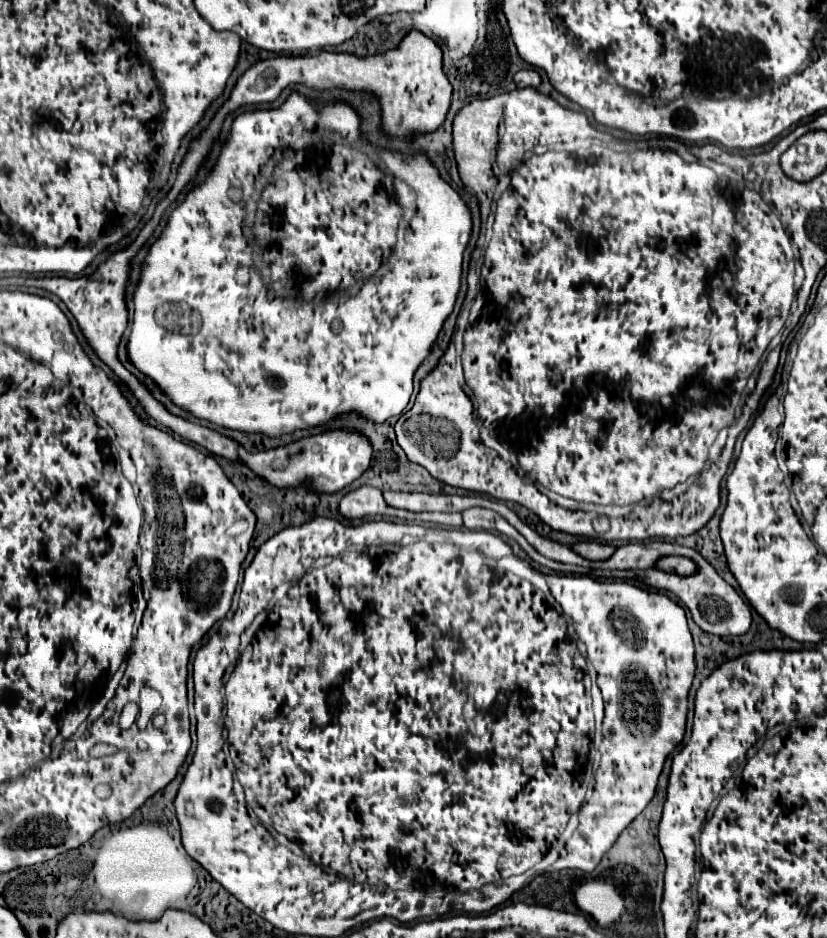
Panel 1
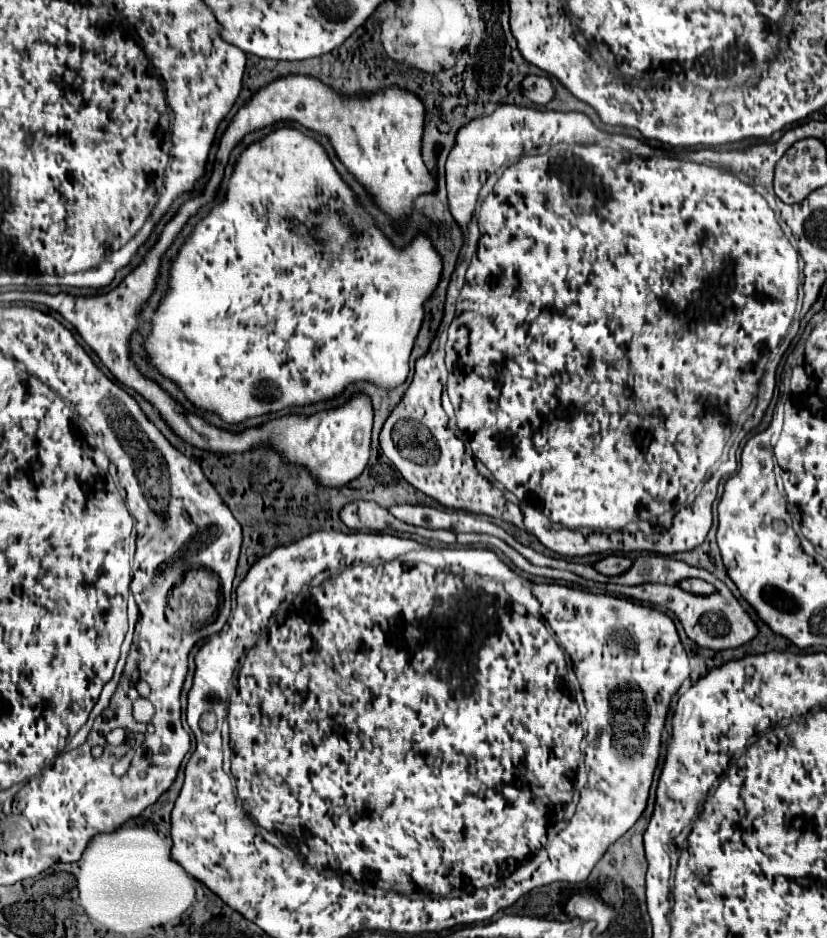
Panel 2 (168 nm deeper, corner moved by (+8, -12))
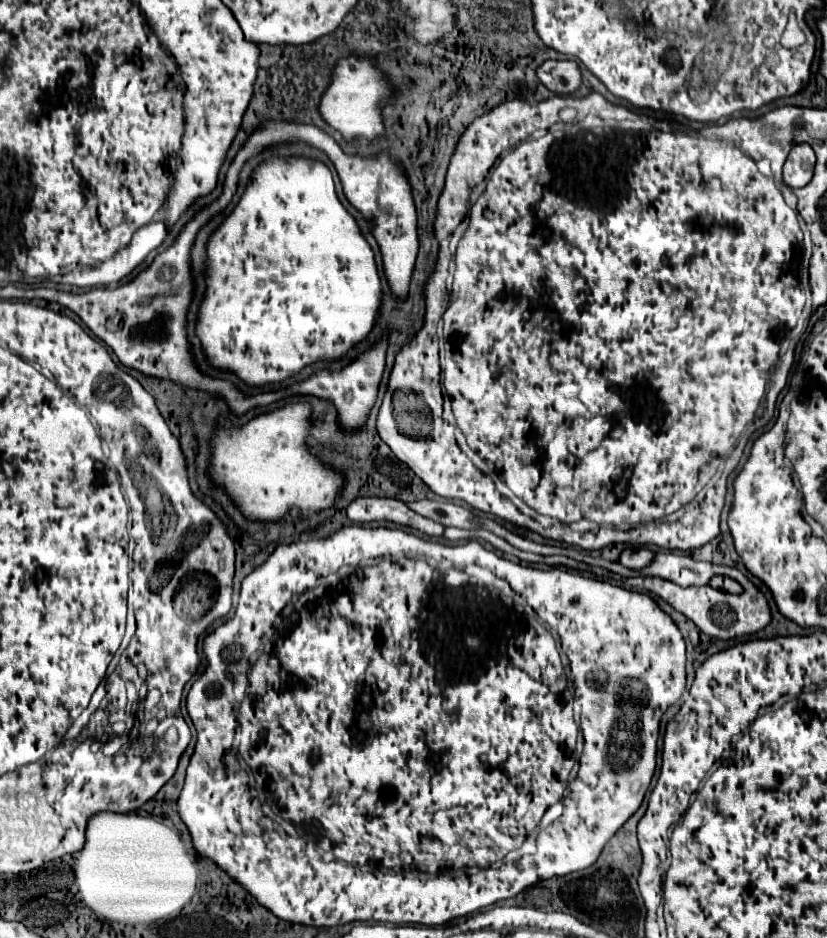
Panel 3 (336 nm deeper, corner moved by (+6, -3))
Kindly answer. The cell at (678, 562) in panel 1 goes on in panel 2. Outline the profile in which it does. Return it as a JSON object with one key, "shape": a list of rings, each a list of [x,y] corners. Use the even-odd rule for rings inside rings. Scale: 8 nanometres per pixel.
{"shape":[[[684,579],[680,581],[680,587],[688,593],[698,593],[698,595],[706,595],[706,593],[712,593],[712,585],[702,581],[702,579]]]}

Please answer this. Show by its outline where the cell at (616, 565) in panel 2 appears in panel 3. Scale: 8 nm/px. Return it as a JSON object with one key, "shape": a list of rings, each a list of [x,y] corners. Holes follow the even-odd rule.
{"shape":[[[626,548],[620,556],[620,564],[628,566],[628,568],[634,568],[634,570],[642,570],[646,566],[650,566],[650,562],[654,560],[654,552],[646,550],[646,548],[640,548],[640,550],[634,550],[634,548]]]}

